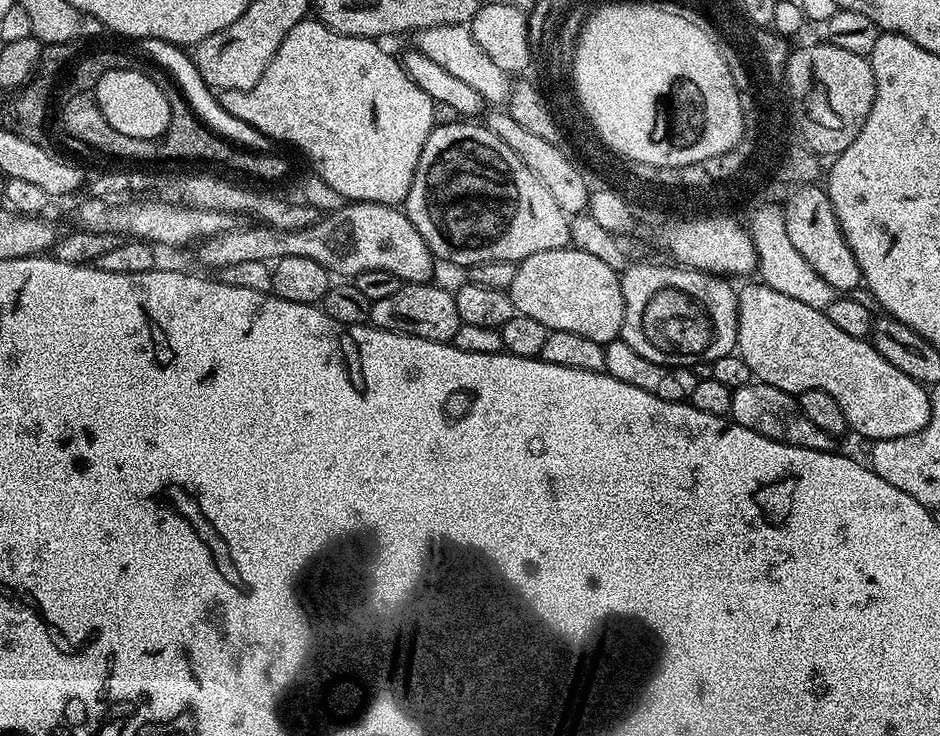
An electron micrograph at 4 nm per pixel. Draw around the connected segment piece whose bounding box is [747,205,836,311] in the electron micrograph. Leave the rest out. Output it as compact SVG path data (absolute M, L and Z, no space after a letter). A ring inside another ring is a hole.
M757 205L749 211L748 217L747 228L755 244L757 263L762 272L766 271L764 282L780 294L789 295L798 302L804 302L806 306L825 311L836 299L836 291L824 279L818 278L816 271L791 245L783 211L774 212L771 206Z

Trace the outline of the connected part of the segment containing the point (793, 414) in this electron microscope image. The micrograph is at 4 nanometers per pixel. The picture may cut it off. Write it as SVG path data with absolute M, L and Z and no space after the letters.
M753 382L735 389L730 416L735 423L746 426L746 430L754 430L754 434L762 434L762 438L770 438L774 442L823 452L833 451L838 444L837 437L826 434L826 430L814 426L814 422L802 414L800 401L793 393L783 392L769 384Z

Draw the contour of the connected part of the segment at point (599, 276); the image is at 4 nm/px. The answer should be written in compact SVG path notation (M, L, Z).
M574 247L546 250L516 264L510 289L512 305L521 316L535 318L549 330L570 330L605 345L622 330L624 299L620 276L606 262Z

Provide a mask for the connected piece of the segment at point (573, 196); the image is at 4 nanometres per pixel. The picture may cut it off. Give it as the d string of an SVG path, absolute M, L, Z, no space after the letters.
M507 110L492 111L494 112L490 113L491 111L489 111L487 113L489 116L488 120L486 119L486 127L495 136L502 138L502 142L506 142L506 146L510 146L510 150L514 150L514 154L518 154L518 158L522 158L526 170L530 170L530 174L534 174L534 178L538 178L538 182L542 182L542 186L546 186L546 190L550 190L554 202L558 202L558 206L563 212L569 214L583 213L590 204L590 184L585 173L583 171L580 173L568 161L567 154L569 153L557 145L546 142L546 138L532 133L531 130L526 130L526 126L514 122L514 118Z

